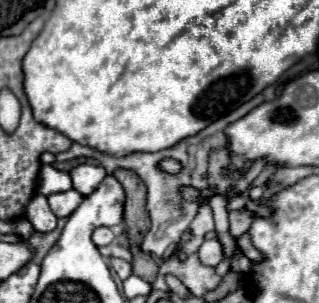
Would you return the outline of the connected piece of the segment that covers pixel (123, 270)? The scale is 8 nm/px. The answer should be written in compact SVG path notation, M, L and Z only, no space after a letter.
M110 258L108 260L108 266L124 280L124 278L128 278L130 274L132 274L132 266L126 262L126 260L120 260L120 258Z

